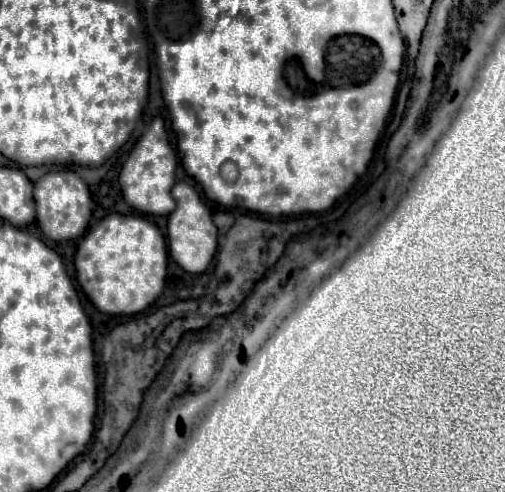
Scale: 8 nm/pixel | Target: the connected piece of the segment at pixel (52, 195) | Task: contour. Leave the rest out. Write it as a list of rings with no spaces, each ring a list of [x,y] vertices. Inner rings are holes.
[[[48,172],[34,184],[36,222],[44,236],[50,240],[74,240],[80,238],[88,226],[92,214],[90,190],[84,180],[74,172]]]

